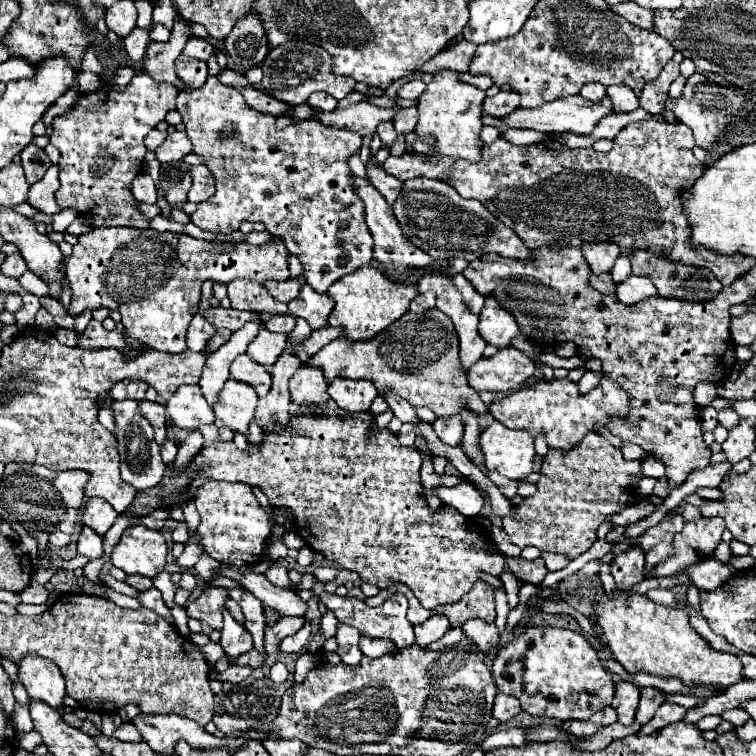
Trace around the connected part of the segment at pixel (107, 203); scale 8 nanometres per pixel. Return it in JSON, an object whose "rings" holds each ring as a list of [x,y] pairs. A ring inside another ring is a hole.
{"rings":[[[147,72],[135,74],[133,80],[125,86],[125,90],[115,88],[99,88],[97,92],[83,94],[77,90],[75,104],[69,112],[55,116],[51,144],[61,152],[59,158],[59,182],[57,202],[61,208],[75,208],[91,226],[133,226],[133,228],[149,228],[149,218],[137,212],[137,200],[131,194],[131,180],[141,172],[143,158],[147,152],[145,136],[151,128],[165,120],[167,112],[175,108],[177,88],[169,82],[157,82]]]}

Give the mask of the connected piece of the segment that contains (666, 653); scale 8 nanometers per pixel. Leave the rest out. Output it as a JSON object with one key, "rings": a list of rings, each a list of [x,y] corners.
{"rings":[[[615,588],[615,594],[615,598],[607,598],[605,594],[597,596],[595,614],[613,658],[617,658],[627,672],[645,672],[665,680],[677,678],[687,688],[703,686],[709,690],[725,690],[727,686],[743,680],[741,658],[711,648],[689,624],[687,606],[679,610],[665,608],[637,592],[623,594],[619,588]]]}

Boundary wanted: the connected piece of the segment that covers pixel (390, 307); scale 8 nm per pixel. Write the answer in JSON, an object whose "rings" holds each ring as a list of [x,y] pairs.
{"rings":[[[363,266],[355,274],[335,282],[327,294],[335,300],[333,312],[329,314],[329,326],[343,328],[347,340],[371,340],[389,324],[399,320],[407,310],[411,300],[419,294],[415,286],[393,284],[379,268]]]}

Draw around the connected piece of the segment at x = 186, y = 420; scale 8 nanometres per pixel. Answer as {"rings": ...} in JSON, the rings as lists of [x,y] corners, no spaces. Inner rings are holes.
{"rings":[[[197,384],[181,386],[177,394],[167,402],[167,414],[173,424],[185,430],[195,430],[201,424],[213,424],[214,413],[203,398]]]}

